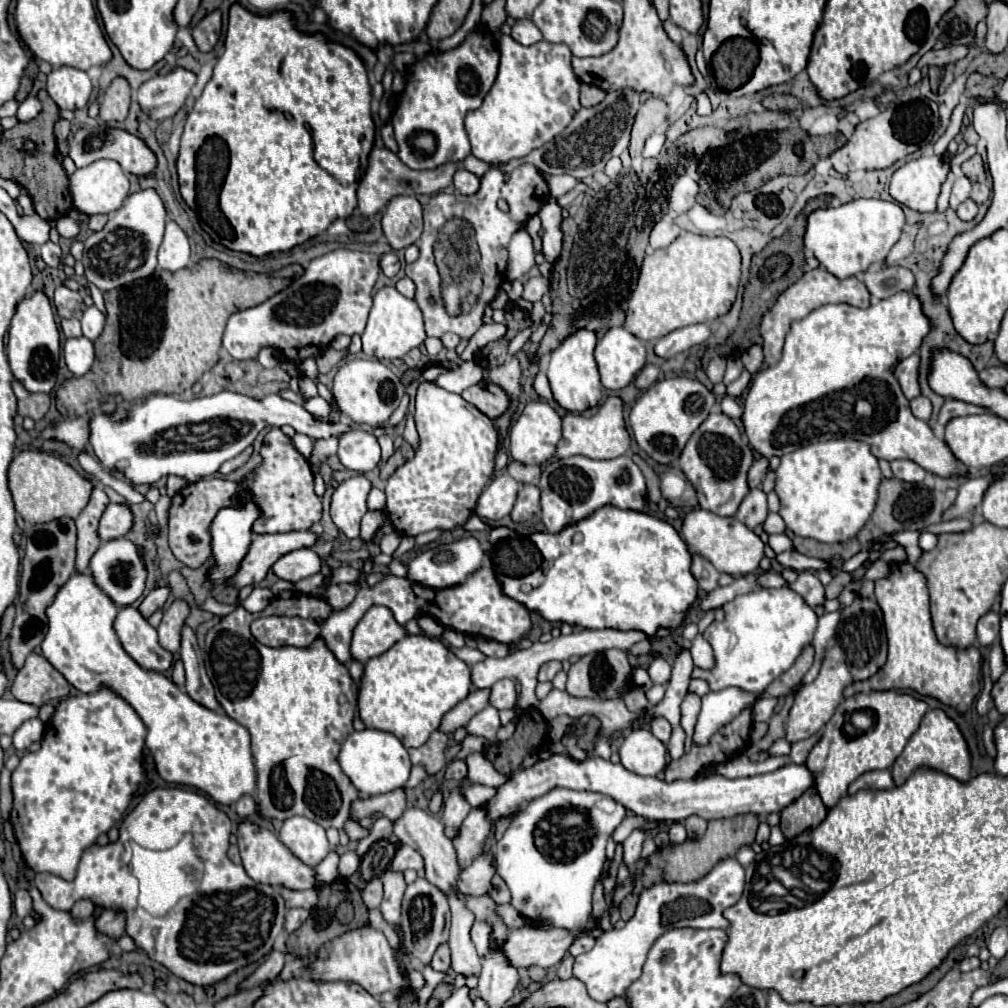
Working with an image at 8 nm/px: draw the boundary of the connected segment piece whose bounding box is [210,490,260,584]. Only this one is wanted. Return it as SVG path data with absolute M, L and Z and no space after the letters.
M242 490L238 494L236 500L244 502L244 508L224 508L218 512L218 516L212 522L212 554L216 560L216 568L210 572L210 580L214 584L224 584L224 580L228 580L232 574L236 574L238 564L242 562L242 558L246 556L250 542L252 542L252 524L254 520L260 516L258 506L252 502L252 496L248 490Z

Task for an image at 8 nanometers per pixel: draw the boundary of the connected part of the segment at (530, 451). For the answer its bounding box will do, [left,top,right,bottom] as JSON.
[510,402,562,464]

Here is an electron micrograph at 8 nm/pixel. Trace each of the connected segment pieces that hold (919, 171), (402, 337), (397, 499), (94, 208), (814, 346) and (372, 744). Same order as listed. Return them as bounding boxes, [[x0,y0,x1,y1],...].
[[890,154,950,212],[362,286,426,360],[386,378,498,536],[70,160,130,216],[744,292,960,478],[338,728,412,796]]

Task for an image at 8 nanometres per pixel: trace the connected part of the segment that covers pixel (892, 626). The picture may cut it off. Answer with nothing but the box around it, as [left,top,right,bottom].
[844,562,982,712]

